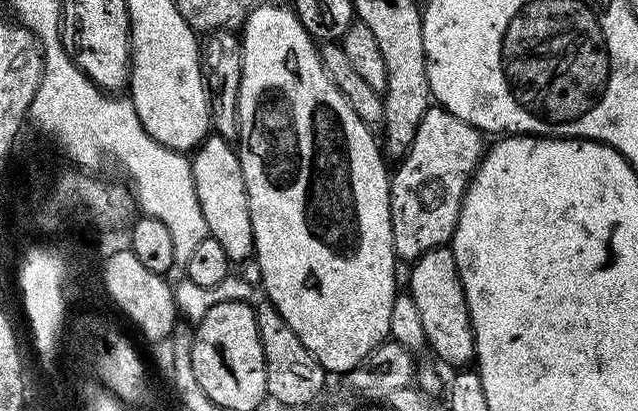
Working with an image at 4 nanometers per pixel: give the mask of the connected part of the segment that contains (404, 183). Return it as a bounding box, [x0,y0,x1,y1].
[389,106,487,261]

